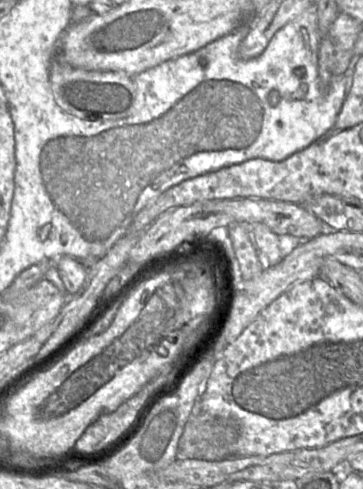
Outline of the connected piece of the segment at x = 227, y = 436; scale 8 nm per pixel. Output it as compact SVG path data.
M200 399L187 420L178 443L177 459L221 460L236 455L240 424L232 417L218 417L200 408Z

